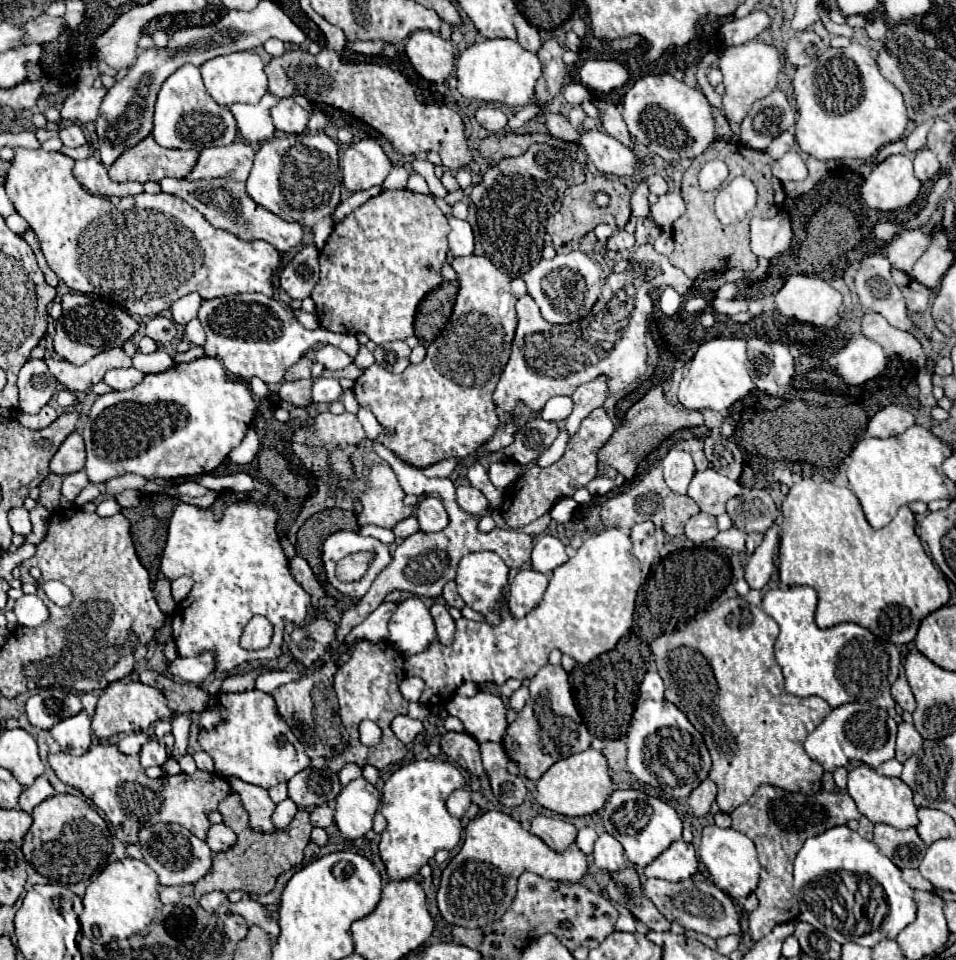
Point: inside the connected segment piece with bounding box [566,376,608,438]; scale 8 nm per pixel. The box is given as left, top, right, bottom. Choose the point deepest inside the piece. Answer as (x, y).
(588, 397)

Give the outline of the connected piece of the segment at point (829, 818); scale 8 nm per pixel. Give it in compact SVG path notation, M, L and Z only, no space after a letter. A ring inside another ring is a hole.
M762 784L748 802L742 806L734 808L730 818L732 818L732 828L746 834L758 850L758 858L762 864L759 883L755 894L760 900L758 908L750 912L748 922L750 922L750 936L754 940L760 940L766 936L776 924L782 922L792 922L798 918L798 900L792 892L792 864L796 858L796 852L802 848L804 840L826 832L828 828L842 826L848 820L860 820L860 812L854 804L854 800L842 792L826 792L820 790L812 796L800 794L800 792L786 792L776 786Z

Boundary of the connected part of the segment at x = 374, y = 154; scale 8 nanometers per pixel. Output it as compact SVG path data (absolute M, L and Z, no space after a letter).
M360 140L350 144L342 154L342 184L354 194L358 190L368 190L372 186L382 186L392 164L384 150L372 140Z

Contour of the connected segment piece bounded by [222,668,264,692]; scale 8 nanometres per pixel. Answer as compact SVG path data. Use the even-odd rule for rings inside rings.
M256 668L248 674L234 674L234 676L228 676L222 684L222 692L244 692L244 690L252 690L254 688L254 680L256 676L264 672L264 668Z

